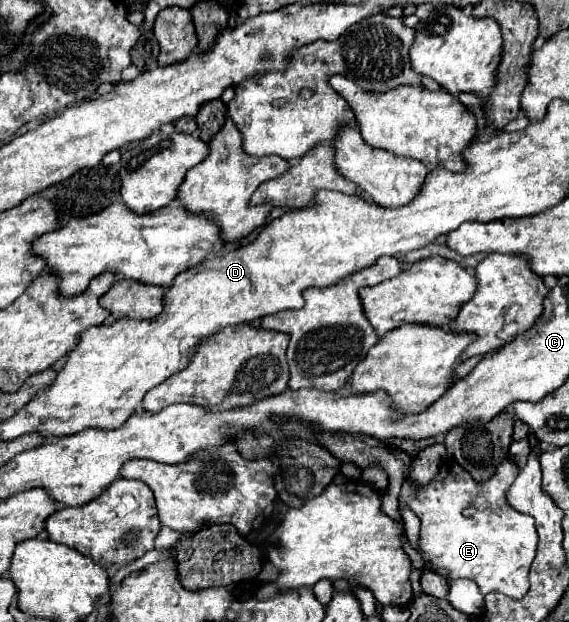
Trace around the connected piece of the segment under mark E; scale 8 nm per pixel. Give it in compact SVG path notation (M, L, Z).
M505 458L499 464L493 478L489 478L487 482L475 482L471 474L467 474L467 470L463 470L457 462L447 462L441 466L439 474L433 478L429 486L415 490L407 482L403 484L399 502L413 508L413 512L421 518L419 548L443 578L447 580L469 578L479 586L481 594L501 592L511 598L521 598L529 590L529 568L537 550L535 522L533 516L513 510L505 500L505 492L515 482L517 472L519 468L509 458Z

